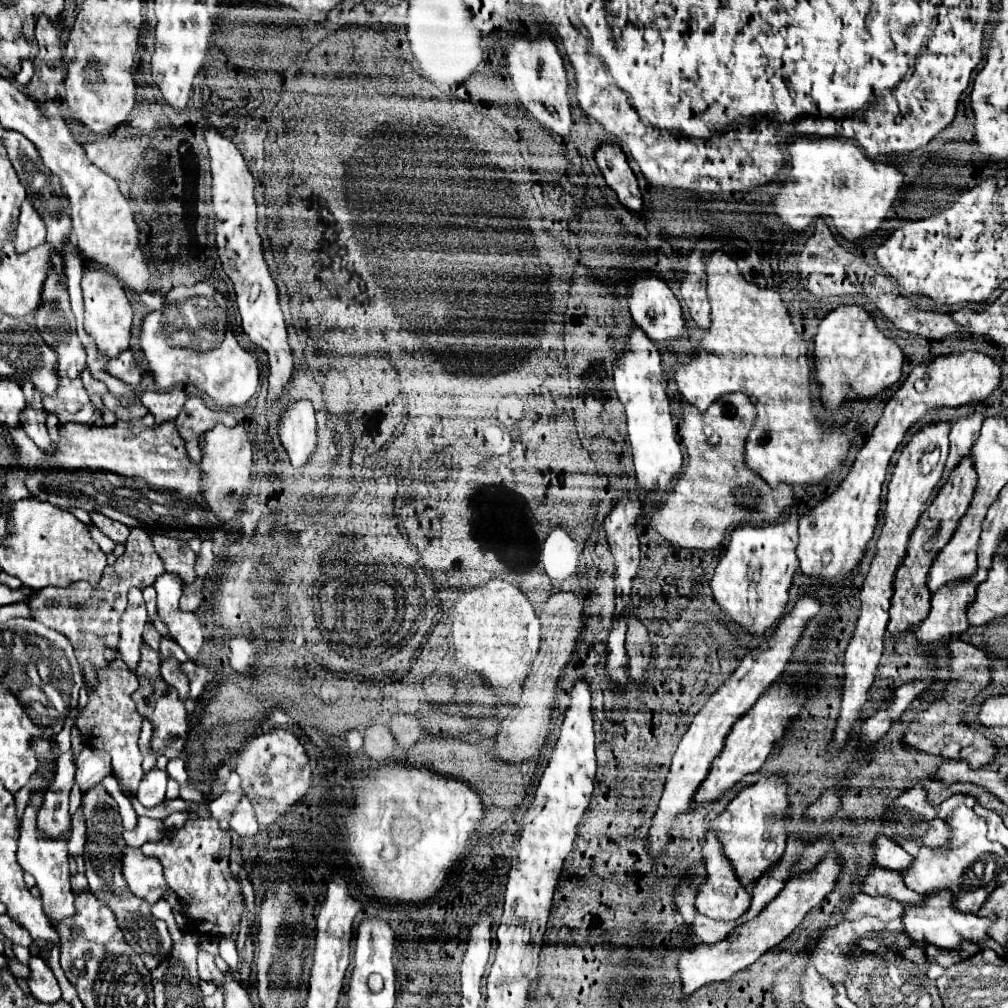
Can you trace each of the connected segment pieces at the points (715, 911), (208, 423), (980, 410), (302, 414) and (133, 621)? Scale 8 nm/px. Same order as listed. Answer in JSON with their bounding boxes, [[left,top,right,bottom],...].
[[695,833,751,921],[175,397,237,463],[933,403,989,495],[277,403,317,469],[119,589,147,671]]

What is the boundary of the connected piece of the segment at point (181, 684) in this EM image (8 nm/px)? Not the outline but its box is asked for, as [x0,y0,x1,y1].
[161,659,189,701]

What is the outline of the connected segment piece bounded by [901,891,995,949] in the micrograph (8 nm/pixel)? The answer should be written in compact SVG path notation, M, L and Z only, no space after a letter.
M933 891L929 895L925 895L921 905L905 907L905 913L901 915L905 935L911 941L929 941L929 943L943 947L943 949L959 947L961 939L967 939L967 941L983 939L985 941L987 939L985 933L991 927L991 923L995 921L995 917L979 917L973 913L961 913L951 907L951 899L953 899L953 895L949 891Z

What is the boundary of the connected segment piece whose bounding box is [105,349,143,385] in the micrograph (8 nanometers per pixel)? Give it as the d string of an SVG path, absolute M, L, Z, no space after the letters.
M127 349L123 351L123 355L119 355L119 359L109 359L105 363L105 371L117 379L121 379L123 383L129 385L139 385L141 383L141 369L137 367L133 353Z

